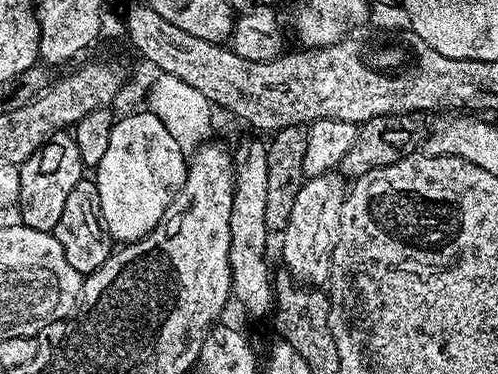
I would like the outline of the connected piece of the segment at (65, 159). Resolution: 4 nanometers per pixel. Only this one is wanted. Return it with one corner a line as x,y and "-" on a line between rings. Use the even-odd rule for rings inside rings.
63,130
47,140
37,153
23,162
19,167
20,198
18,204
22,208
21,223
32,230
53,232
56,222
60,222
60,214
68,203
68,194
72,194
72,186
84,179
84,165
80,158
80,146
76,146
73,135

